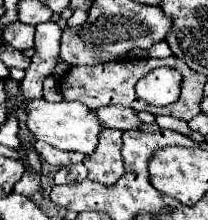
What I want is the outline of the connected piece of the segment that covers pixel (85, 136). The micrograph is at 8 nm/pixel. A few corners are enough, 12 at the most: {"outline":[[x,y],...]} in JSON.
{"outline":[[28,102],[36,140],[90,156],[104,126],[84,104]]}

